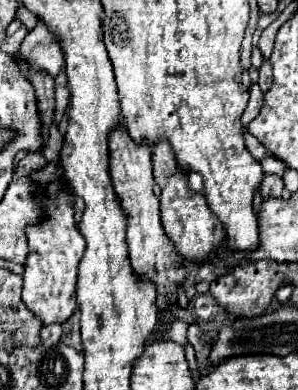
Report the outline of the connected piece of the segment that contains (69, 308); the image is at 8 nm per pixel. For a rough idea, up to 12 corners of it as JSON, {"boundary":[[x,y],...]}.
{"boundary":[[69,193],[27,227],[23,303],[43,325],[77,309],[85,239]]}

